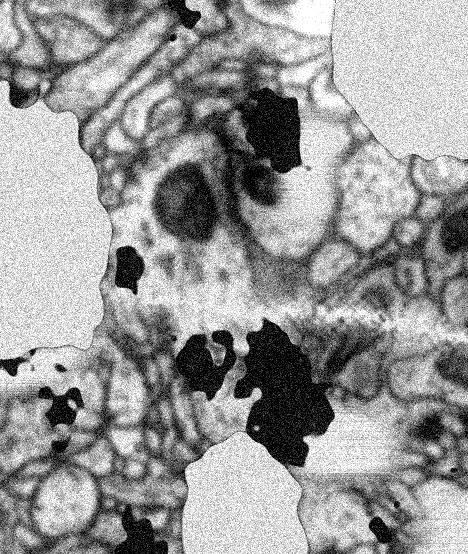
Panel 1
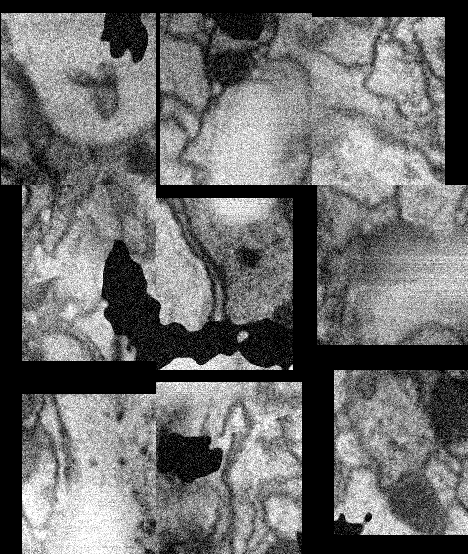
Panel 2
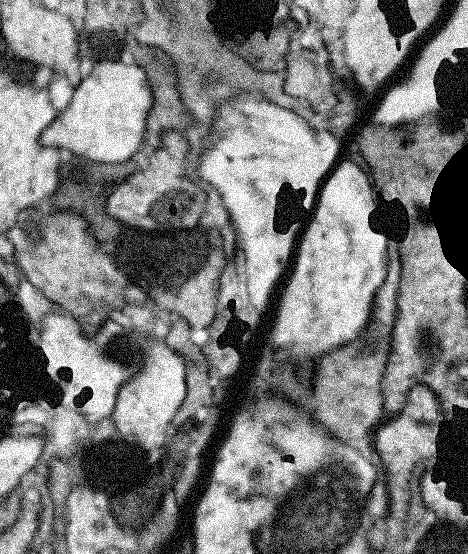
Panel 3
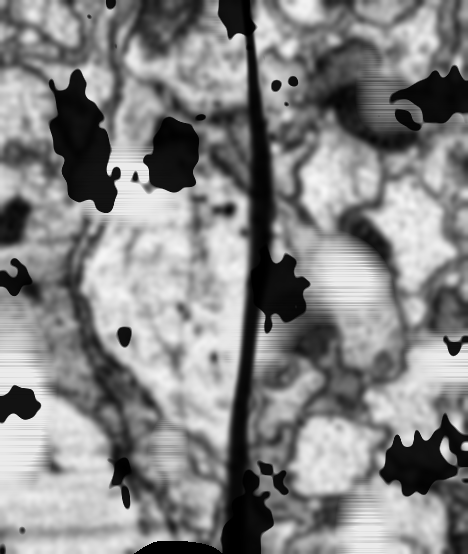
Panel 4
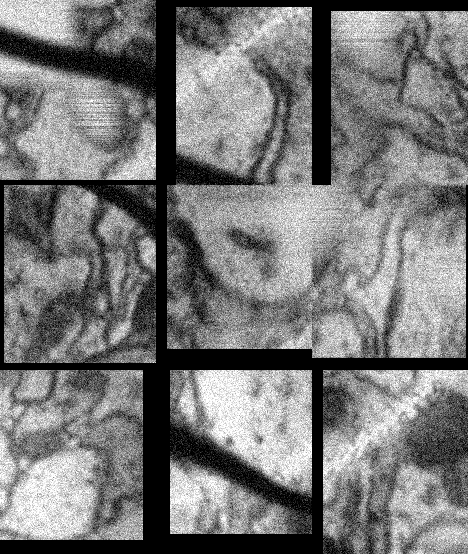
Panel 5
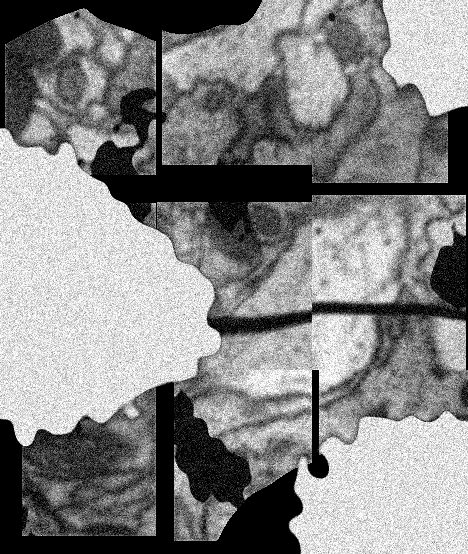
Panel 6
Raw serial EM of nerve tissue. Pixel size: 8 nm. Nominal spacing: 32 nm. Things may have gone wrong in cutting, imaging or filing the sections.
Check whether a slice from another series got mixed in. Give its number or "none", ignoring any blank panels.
1

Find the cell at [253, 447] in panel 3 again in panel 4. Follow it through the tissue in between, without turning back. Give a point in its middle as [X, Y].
[203, 36]

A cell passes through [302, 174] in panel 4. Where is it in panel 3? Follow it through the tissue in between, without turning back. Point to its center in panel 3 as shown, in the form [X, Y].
[147, 404]

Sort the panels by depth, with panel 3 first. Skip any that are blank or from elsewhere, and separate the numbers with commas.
3, 6, 4, 2, 5

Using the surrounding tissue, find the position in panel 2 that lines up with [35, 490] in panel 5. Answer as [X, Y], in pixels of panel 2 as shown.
[224, 121]

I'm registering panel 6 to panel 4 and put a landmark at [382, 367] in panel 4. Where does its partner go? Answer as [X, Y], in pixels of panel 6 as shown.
[217, 100]

